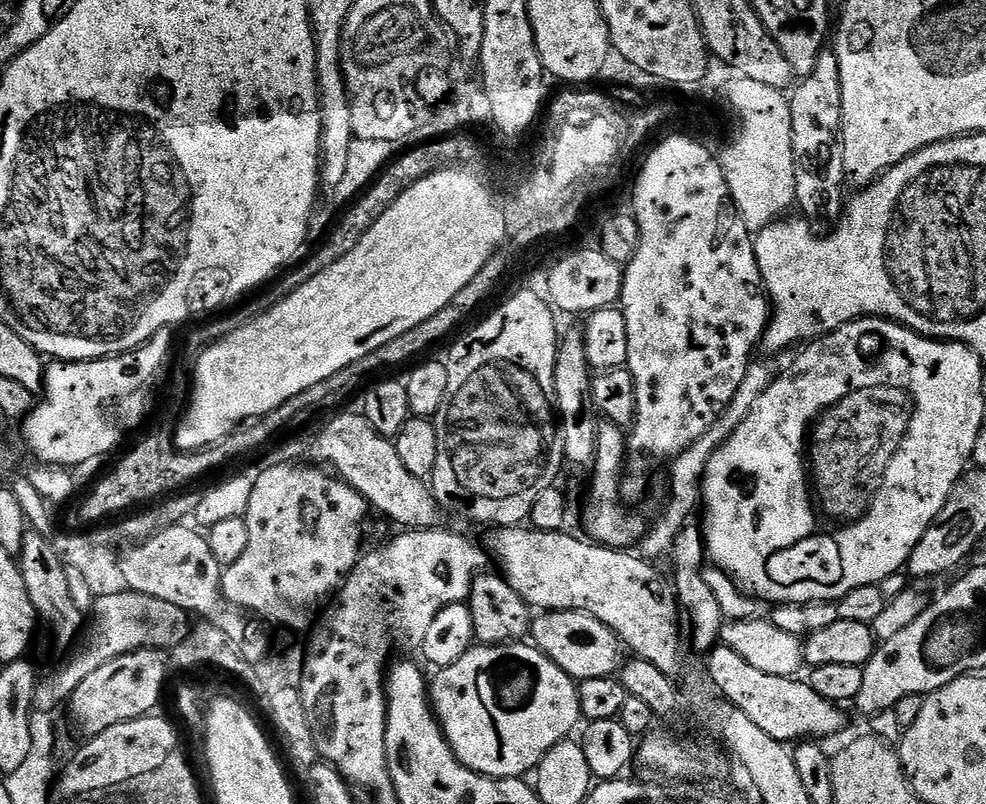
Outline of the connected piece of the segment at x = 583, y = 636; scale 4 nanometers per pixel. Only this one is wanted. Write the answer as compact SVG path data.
M546 612L531 621L530 640L553 660L565 674L579 682L590 678L606 678L621 667L622 645L615 632L585 612Z

